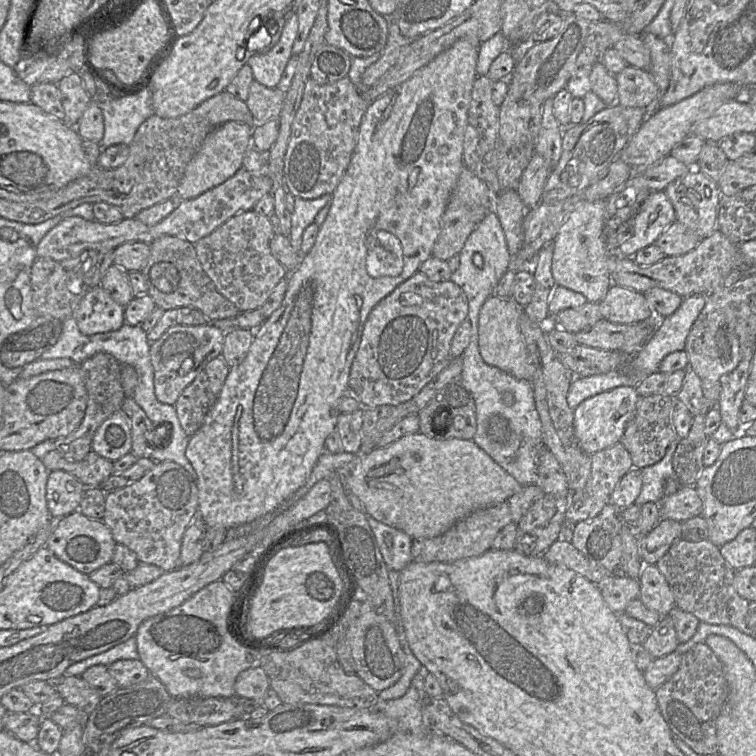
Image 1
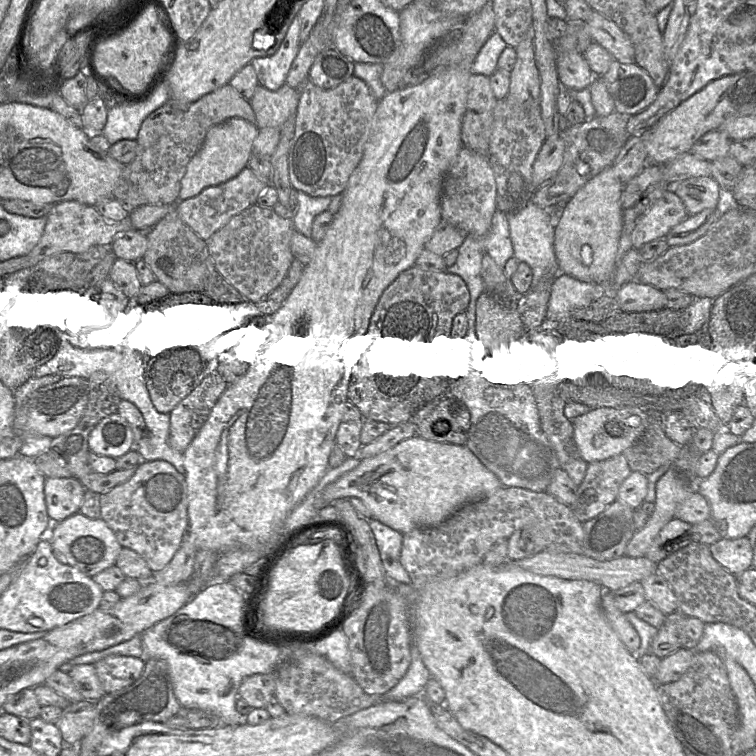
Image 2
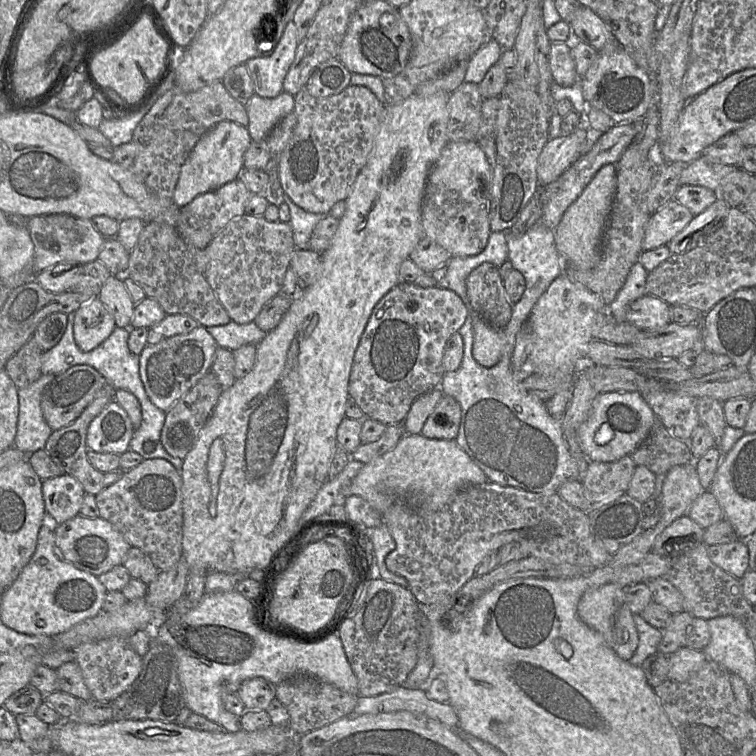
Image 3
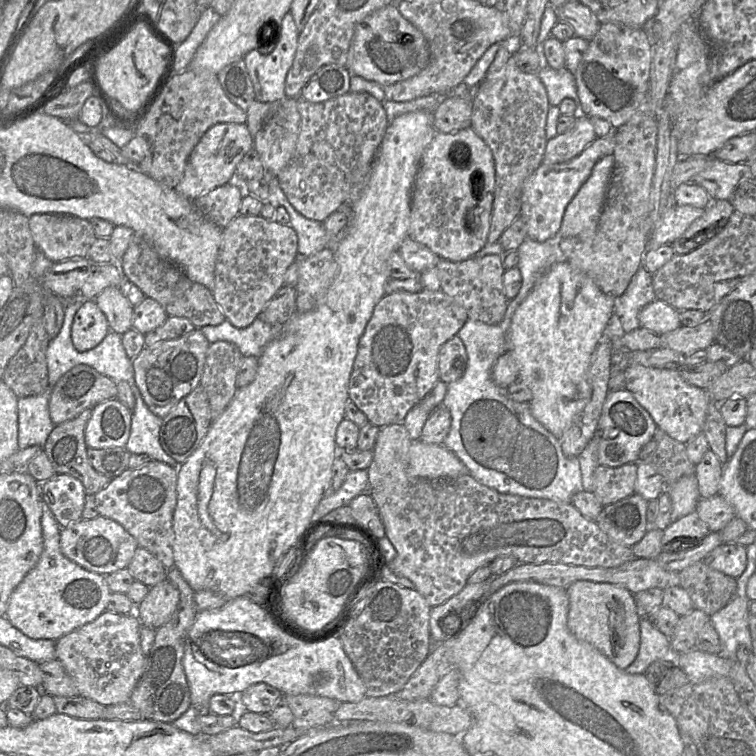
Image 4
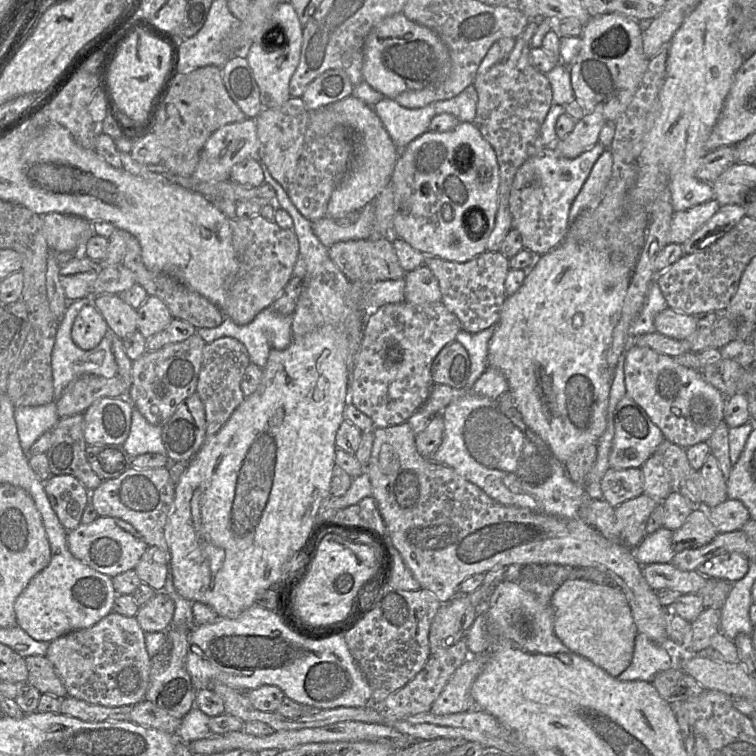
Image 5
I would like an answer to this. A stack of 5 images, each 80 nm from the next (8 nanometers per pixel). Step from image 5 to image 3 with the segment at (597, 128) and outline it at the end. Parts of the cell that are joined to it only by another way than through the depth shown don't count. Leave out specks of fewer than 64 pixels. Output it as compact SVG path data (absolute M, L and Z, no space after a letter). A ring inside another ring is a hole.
M580 125L568 135L560 135L547 141L538 157L538 188L555 181L580 157L587 129L586 125Z

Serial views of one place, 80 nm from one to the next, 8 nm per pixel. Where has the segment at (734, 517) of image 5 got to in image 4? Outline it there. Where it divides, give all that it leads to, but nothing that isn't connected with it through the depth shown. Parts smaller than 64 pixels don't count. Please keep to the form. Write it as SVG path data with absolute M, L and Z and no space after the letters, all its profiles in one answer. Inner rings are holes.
M720 495L700 498L695 512L710 532L719 532L736 517L733 507Z

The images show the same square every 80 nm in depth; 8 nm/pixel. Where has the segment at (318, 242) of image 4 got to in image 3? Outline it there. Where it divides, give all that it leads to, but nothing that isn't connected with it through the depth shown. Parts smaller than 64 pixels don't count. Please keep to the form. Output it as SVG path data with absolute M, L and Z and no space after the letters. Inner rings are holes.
M284 192L283 201L290 209L290 226L293 231L295 246L298 249L310 249L310 238L315 226L326 214L310 213L297 206Z

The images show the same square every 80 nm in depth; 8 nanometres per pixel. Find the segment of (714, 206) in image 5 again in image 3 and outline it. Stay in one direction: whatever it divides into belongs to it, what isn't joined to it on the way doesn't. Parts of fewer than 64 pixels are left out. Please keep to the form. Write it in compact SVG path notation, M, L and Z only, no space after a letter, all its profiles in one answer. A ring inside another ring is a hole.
M674 198L654 212L646 227L642 242L643 251L666 244L693 219L694 215Z

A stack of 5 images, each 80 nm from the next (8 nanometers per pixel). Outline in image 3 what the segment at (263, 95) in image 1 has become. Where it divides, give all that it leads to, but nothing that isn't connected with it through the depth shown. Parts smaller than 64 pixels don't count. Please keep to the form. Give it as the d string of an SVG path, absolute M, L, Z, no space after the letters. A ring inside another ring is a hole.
M284 90L274 98L254 93L246 105L249 118L247 128L252 141L265 139L283 117L294 111L294 106L295 96Z

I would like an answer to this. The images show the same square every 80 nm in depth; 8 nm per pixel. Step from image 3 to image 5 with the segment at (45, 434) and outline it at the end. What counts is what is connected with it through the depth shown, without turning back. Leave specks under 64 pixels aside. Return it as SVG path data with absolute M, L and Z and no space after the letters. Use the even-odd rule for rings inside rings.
M53 401L36 407L16 407L14 419L20 445L28 453L36 440L45 432L51 431L60 418Z

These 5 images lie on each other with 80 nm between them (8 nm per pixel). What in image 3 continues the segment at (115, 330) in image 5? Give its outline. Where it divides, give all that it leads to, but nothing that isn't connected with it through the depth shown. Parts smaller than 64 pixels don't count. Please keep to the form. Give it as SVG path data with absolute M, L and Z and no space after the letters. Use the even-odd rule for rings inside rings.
M110 275L102 285L97 297L112 313L117 327L133 328L131 321L135 303L125 286L123 275Z

